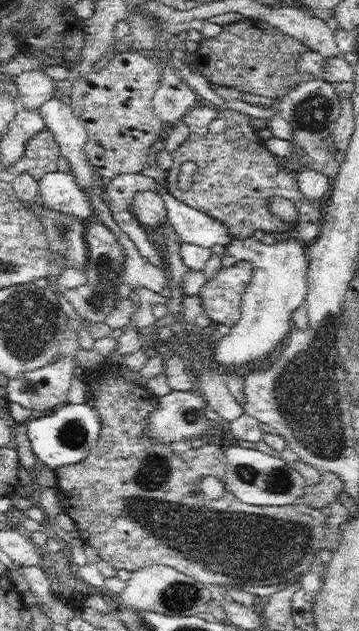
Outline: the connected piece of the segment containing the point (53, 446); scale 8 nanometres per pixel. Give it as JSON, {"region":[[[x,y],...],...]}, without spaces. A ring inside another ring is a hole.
{"region":[[[90,400],[81,404],[66,403],[55,408],[52,413],[27,422],[28,440],[36,458],[48,467],[72,465],[81,462],[98,441],[102,427],[96,408]]]}

